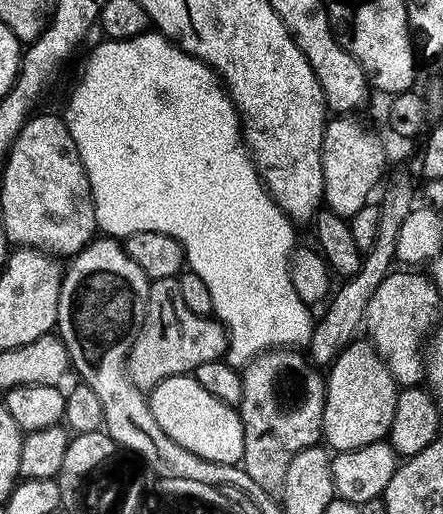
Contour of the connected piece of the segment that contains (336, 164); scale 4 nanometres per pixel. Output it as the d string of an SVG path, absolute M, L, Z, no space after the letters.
M341 114L330 119L325 126L321 147L321 161L325 175L325 199L328 211L351 218L370 199L369 188L377 184L385 168L385 148L381 140L361 120Z

